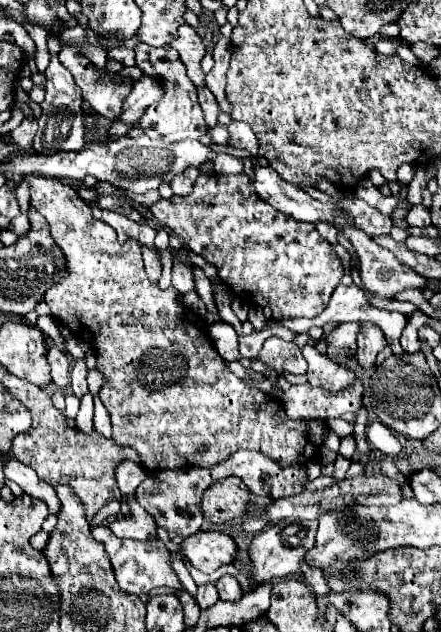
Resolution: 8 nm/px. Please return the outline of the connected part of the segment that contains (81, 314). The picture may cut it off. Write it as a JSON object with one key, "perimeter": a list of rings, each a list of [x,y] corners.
{"perimeter":[[[26,175],[24,177],[28,183],[30,183],[30,205],[34,205],[44,217],[46,221],[50,223],[50,233],[52,233],[52,239],[58,243],[58,247],[62,249],[62,253],[66,255],[66,275],[62,277],[60,283],[52,285],[46,289],[46,295],[44,295],[44,303],[50,307],[50,315],[54,317],[56,323],[64,325],[66,329],[70,329],[70,333],[74,337],[82,337],[82,341],[88,340],[89,344],[96,351],[96,357],[98,357],[98,365],[96,369],[104,375],[106,383],[102,385],[100,389],[100,401],[104,403],[104,407],[108,409],[110,413],[110,419],[112,419],[112,439],[120,445],[126,445],[126,447],[132,447],[138,451],[140,459],[142,459],[142,465],[146,469],[152,469],[152,471],[158,471],[158,469],[178,469],[178,467],[186,467],[186,465],[192,465],[192,467],[214,467],[218,461],[226,461],[226,457],[230,457],[232,453],[240,451],[240,449],[250,449],[250,451],[260,451],[260,453],[266,453],[270,459],[278,461],[280,465],[306,465],[304,462],[304,447],[306,443],[312,443],[315,447],[316,455],[319,458],[324,440],[329,426],[324,421],[292,421],[284,409],[282,409],[282,403],[266,393],[262,393],[258,387],[254,385],[248,385],[244,383],[244,379],[238,379],[226,365],[226,361],[218,355],[218,351],[212,347],[210,339],[208,339],[208,333],[206,333],[206,323],[204,323],[204,317],[190,311],[182,301],[178,301],[178,289],[176,287],[168,287],[168,289],[160,289],[158,283],[150,283],[146,271],[144,271],[144,265],[142,265],[142,245],[140,243],[134,243],[134,239],[126,239],[126,243],[118,243],[118,237],[116,237],[116,231],[106,225],[104,221],[98,221],[92,217],[92,211],[90,207],[86,205],[84,199],[78,197],[78,193],[58,181],[58,179],[48,179],[48,177],[40,177],[40,175]]]}

